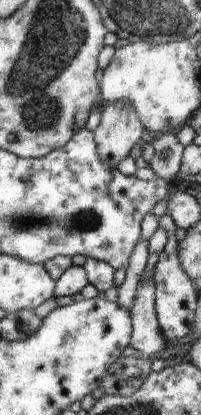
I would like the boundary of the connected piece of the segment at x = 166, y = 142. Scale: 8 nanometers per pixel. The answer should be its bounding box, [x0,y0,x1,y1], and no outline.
[149,133,184,181]

